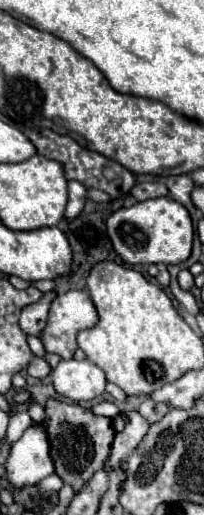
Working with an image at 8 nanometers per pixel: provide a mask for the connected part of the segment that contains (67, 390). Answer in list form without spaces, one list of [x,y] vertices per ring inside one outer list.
[[[62,359],[52,369],[50,379],[56,391],[72,401],[90,401],[94,397],[100,397],[106,389],[104,371],[86,359],[84,361]]]

